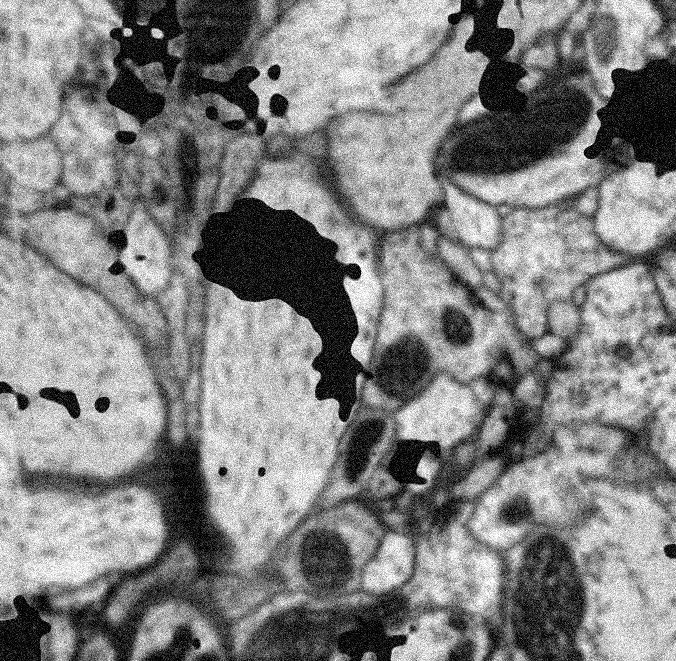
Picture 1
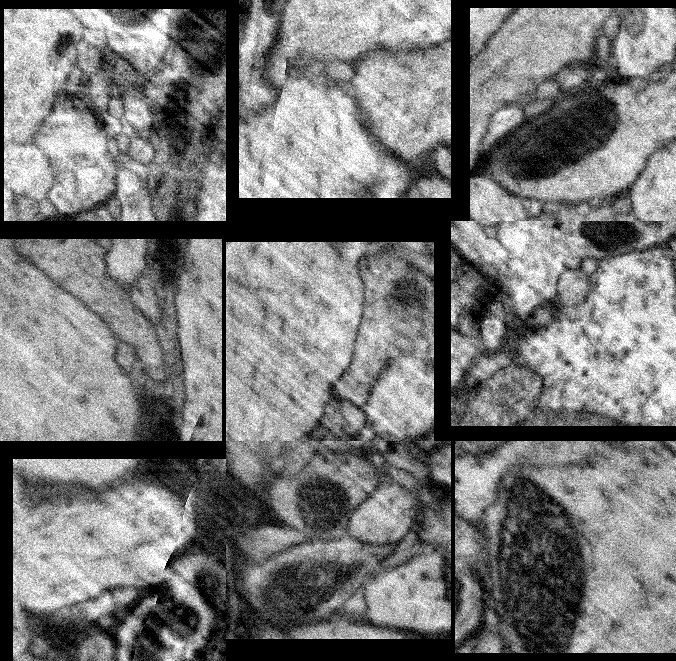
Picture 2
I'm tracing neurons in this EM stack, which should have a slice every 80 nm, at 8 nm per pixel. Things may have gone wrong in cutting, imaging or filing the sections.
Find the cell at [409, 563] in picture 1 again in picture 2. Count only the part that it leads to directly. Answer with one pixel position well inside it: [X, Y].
[385, 519]

